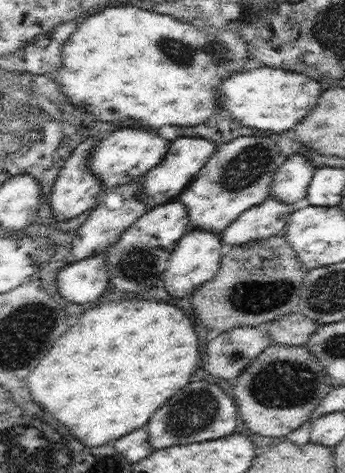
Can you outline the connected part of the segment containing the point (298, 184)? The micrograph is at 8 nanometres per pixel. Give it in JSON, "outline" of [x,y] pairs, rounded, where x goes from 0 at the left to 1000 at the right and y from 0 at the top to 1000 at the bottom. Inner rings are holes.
{"outline":[[[872,328],[832,332],[791,372],[783,412],[838,433],[884,421],[913,355]]]}

